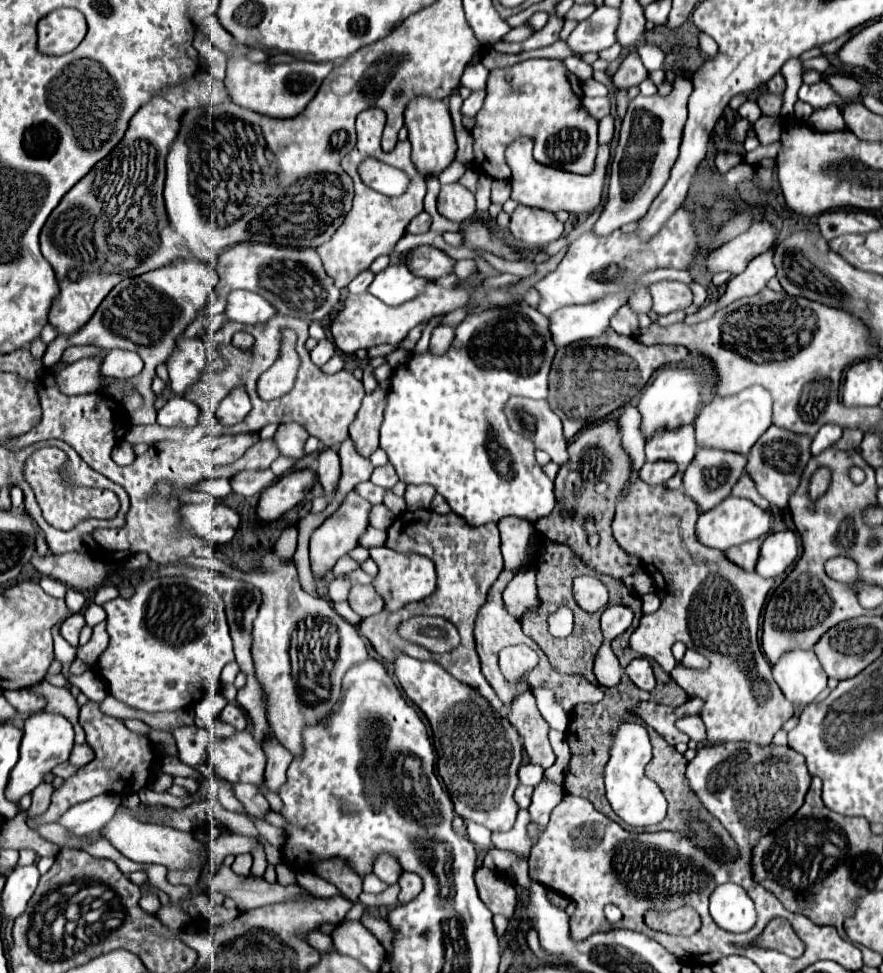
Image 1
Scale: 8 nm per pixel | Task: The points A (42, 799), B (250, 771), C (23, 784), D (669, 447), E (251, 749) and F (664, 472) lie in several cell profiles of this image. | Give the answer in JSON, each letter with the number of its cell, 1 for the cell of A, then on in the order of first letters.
{"A":1,"B":2,"C":3,"D":4,"E":2,"F":5}

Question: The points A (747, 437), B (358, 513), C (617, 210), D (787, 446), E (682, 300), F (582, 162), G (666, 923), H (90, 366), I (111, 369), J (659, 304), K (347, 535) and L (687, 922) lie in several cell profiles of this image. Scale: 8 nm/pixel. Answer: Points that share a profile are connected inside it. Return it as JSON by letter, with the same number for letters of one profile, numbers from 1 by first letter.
{"A":1,"B":2,"C":3,"D":4,"E":5,"F":6,"G":7,"H":8,"I":9,"J":5,"K":2,"L":7}

